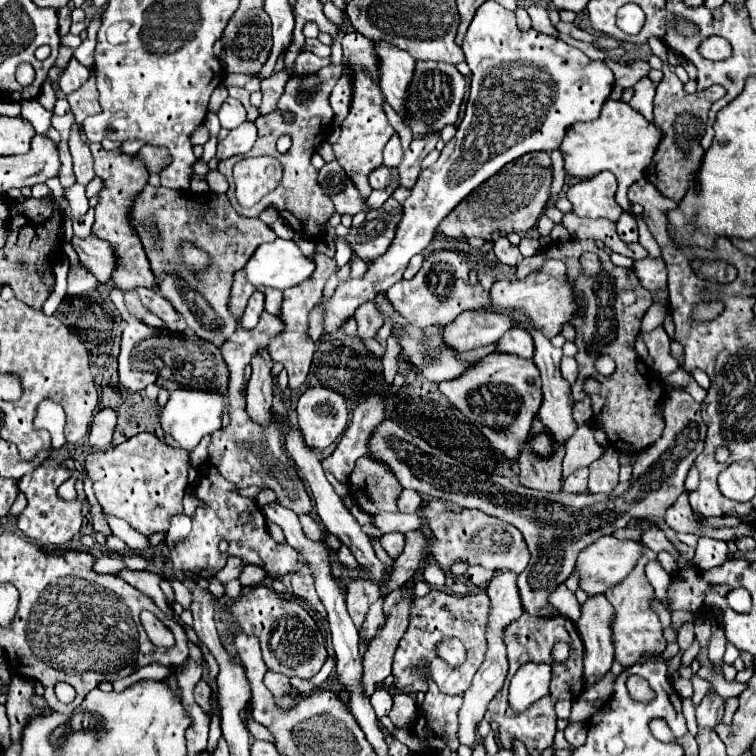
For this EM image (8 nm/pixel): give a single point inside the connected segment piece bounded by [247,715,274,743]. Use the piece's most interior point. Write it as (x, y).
(259, 732)

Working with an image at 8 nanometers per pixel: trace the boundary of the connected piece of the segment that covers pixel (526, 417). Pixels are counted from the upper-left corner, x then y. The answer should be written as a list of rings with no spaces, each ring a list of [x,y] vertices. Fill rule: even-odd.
[[[491,352],[483,356],[475,368],[467,368],[467,374],[439,382],[437,386],[455,408],[477,424],[477,428],[501,456],[507,460],[517,460],[519,444],[527,440],[533,416],[539,412],[543,398],[539,370],[533,362],[515,354]]]

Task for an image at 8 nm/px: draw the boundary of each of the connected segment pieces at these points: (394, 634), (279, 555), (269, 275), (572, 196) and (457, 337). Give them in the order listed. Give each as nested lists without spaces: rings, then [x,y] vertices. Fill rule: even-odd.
[[[409,600],[399,602],[389,620],[385,622],[385,628],[371,640],[369,650],[363,656],[363,684],[365,692],[371,696],[377,684],[381,684],[389,674],[391,674],[391,662],[393,662],[393,652],[407,628],[407,618],[409,618]]]
[[[207,464],[201,468],[199,482],[195,486],[195,496],[203,504],[197,506],[193,514],[191,534],[171,550],[175,570],[179,572],[189,570],[193,576],[209,580],[209,578],[215,578],[215,574],[225,566],[229,556],[239,556],[247,564],[263,566],[269,578],[285,576],[297,568],[299,552],[291,550],[289,546],[279,546],[277,542],[273,542],[267,532],[267,524],[265,524],[263,512],[257,506],[257,502],[251,498],[243,498],[237,490],[239,488],[231,484],[223,474],[219,474],[219,470],[213,464]],[[221,538],[229,540],[231,544],[229,552],[219,552],[217,542]]]
[[[273,240],[261,244],[245,264],[245,276],[257,288],[291,288],[309,278],[315,270],[311,258],[305,258],[291,240]]]
[[[601,172],[591,180],[581,180],[567,190],[567,200],[573,204],[573,214],[581,218],[619,220],[623,208],[615,200],[617,180],[611,172]]]
[[[467,310],[459,314],[449,326],[445,326],[443,340],[447,340],[451,350],[467,352],[497,342],[499,336],[503,336],[511,326],[513,324],[507,316],[485,310]]]

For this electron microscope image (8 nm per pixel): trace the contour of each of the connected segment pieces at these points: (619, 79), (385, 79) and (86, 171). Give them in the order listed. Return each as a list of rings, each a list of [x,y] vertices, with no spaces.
[[[605,60],[605,64],[615,74],[615,84],[619,84],[623,88],[631,88],[639,78],[647,76],[647,72],[651,70],[649,64],[643,60],[635,60],[633,64],[619,64],[615,60]]]
[[[375,42],[375,52],[379,56],[381,90],[391,108],[403,116],[403,104],[407,104],[407,84],[415,74],[415,58],[397,46]]]
[[[77,124],[71,130],[69,150],[73,154],[73,170],[75,170],[77,182],[83,184],[83,186],[87,186],[95,178],[95,172],[93,172],[93,156],[91,156],[89,144],[81,142],[79,132],[77,132]]]

